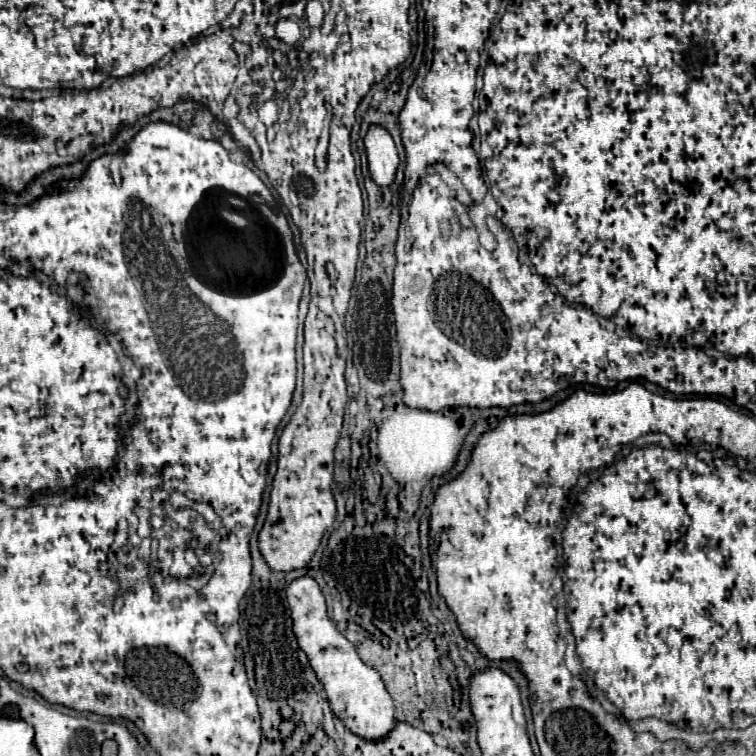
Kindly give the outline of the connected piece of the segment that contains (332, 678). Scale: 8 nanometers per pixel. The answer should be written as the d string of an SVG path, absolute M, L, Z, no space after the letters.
M300 577L288 587L288 605L292 613L296 641L304 649L318 681L324 685L332 713L344 723L350 733L364 737L366 741L382 741L396 727L394 703L380 679L380 675L364 665L354 651L352 643L336 631L326 613L324 595L312 577Z

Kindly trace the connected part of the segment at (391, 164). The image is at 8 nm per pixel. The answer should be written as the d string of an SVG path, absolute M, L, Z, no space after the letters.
M370 127L366 143L370 175L378 185L390 185L398 167L398 151L384 127Z

